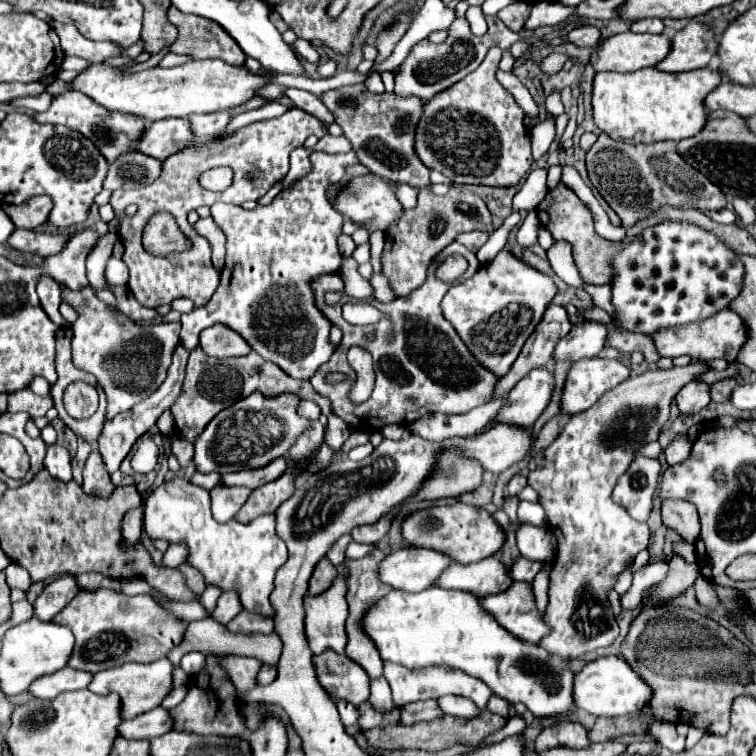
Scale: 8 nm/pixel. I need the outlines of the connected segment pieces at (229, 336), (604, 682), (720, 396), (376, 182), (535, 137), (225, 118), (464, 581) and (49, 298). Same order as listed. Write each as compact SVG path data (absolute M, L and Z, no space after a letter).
M216 324L202 330L200 346L208 356L220 356L220 358L246 356L250 352L250 346L246 344L246 340L224 324Z
M600 656L584 666L574 678L574 704L594 716L626 716L642 710L652 698L650 686L628 666L622 656Z
M732 378L712 384L712 402L728 402L734 388L736 388L736 380Z
M374 174L350 178L346 190L336 198L334 208L354 222L364 222L368 232L386 232L388 226L398 222L402 214L402 206L396 200L388 180Z
M546 114L543 122L537 122L529 130L531 138L532 156L534 160L538 160L548 152L554 136L556 136L556 118L552 114Z
M212 112L212 114L192 114L190 124L192 132L196 134L198 140L208 140L224 132L226 124L230 122L228 112Z
M484 558L474 564L452 564L446 568L438 580L440 588L466 590L476 594L478 598L504 592L514 580L510 578L510 570L498 558Z
M42 276L38 280L38 298L40 298L40 304L42 304L42 310L48 314L48 318L58 324L58 326L66 326L64 318L60 316L58 312L58 306L62 302L62 296L60 296L62 288L58 282L54 282L52 278L48 276Z

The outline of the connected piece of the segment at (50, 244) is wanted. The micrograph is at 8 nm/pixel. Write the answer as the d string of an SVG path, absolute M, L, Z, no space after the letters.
M16 228L14 234L8 238L8 244L12 248L22 250L22 252L32 252L38 256L58 254L66 242L68 242L68 236L62 236L62 234L54 236L54 234L26 230L26 228Z

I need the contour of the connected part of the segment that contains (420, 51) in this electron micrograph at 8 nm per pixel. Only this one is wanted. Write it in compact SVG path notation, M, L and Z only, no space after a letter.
M488 16L488 32L484 36L474 36L470 32L470 26L466 18L458 18L450 26L450 36L446 38L444 44L432 44L428 40L418 42L410 56L400 64L400 72L396 74L396 94L398 96L416 96L420 100L434 98L438 92L446 90L448 86L456 84L462 80L466 74L476 70L480 62L484 60L488 48L498 46L502 50L510 48L520 36L512 32L498 16Z

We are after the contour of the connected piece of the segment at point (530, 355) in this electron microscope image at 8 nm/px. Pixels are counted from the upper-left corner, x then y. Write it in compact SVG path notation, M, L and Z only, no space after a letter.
M550 304L542 322L536 326L532 336L524 344L520 356L512 364L512 370L508 370L508 374L496 386L494 396L498 398L498 396L506 394L508 390L512 390L516 386L516 382L522 380L532 368L550 364L552 362L552 350L556 348L556 342L560 338L564 338L570 332L570 328L572 328L572 322L566 314L566 308Z

